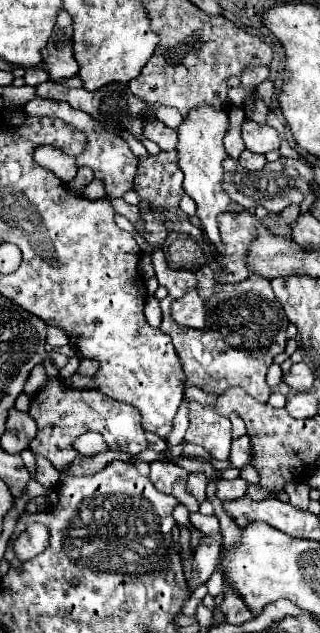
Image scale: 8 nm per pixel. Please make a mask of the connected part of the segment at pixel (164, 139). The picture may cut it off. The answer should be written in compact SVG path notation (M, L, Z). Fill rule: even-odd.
M166 129L166 131L162 131L162 133L150 133L150 135L146 135L150 141L156 141L158 145L160 145L160 149L176 149L176 139L178 139L178 133L176 133L176 129Z

